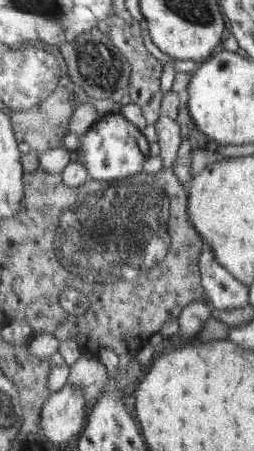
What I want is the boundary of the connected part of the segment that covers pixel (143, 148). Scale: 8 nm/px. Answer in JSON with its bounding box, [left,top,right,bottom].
[76,113,150,182]

